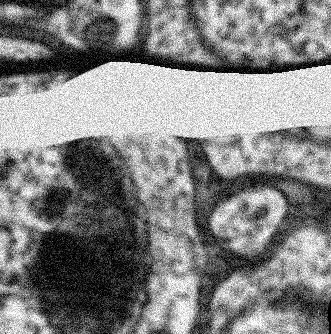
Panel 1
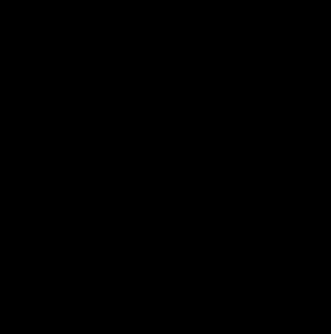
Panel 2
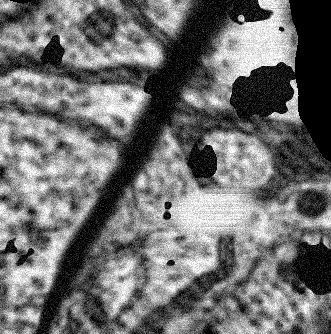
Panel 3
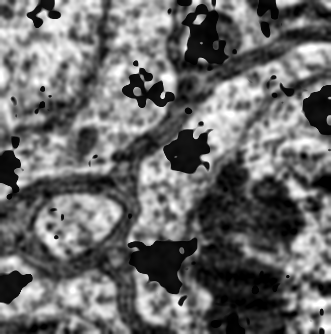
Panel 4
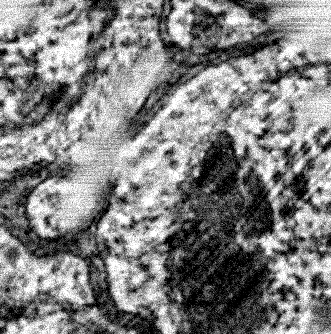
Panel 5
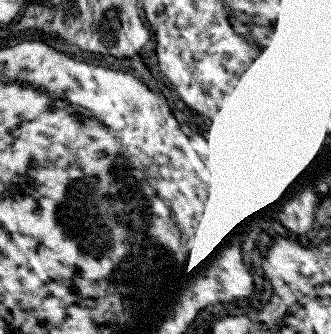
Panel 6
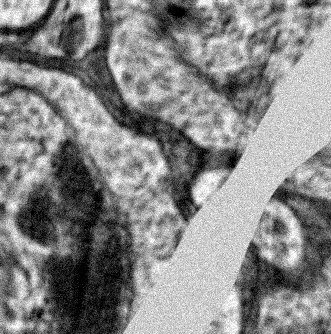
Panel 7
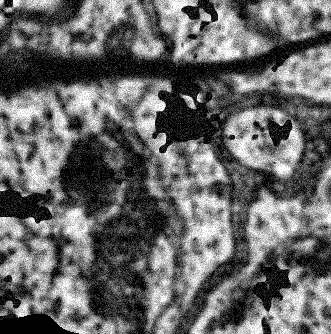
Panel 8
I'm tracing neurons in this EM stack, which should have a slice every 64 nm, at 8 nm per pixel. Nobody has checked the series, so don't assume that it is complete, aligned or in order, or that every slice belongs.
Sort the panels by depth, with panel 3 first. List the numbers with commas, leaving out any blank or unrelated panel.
3, 8, 6, 4, 5, 7, 1

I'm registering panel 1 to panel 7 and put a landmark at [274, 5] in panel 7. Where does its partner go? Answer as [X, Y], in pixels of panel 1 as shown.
[302, 8]

